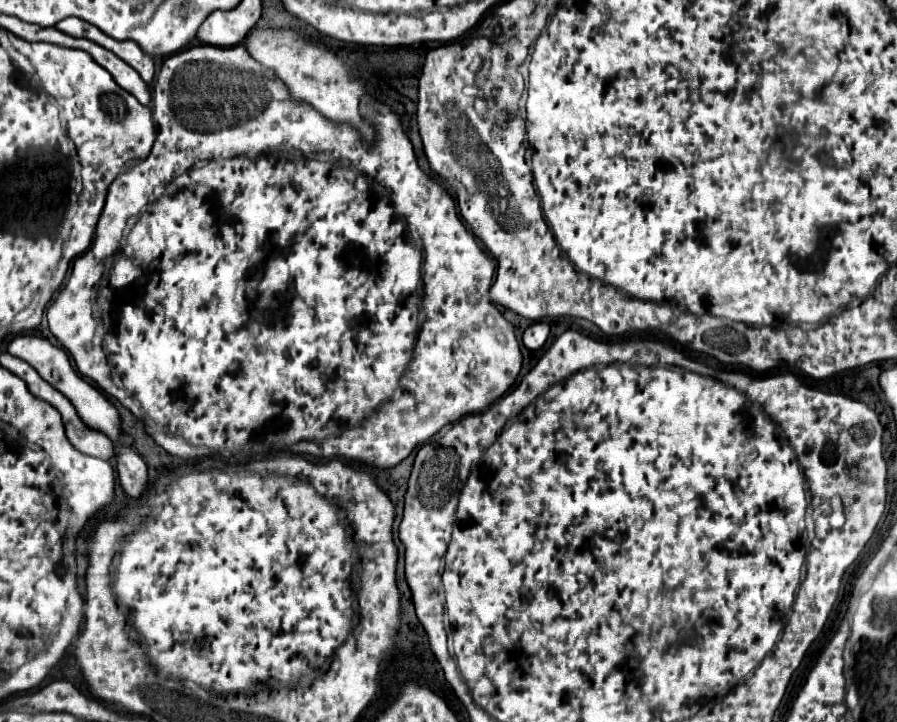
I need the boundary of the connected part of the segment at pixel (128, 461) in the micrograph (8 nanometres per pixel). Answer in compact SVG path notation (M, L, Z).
M122 446L116 454L116 470L124 492L132 498L138 498L148 482L148 470L140 454L130 446Z

